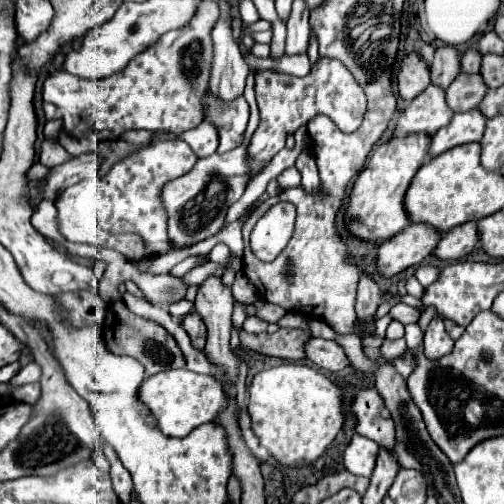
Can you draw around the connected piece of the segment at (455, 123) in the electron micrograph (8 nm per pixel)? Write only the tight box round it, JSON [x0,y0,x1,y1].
[428,109,488,159]

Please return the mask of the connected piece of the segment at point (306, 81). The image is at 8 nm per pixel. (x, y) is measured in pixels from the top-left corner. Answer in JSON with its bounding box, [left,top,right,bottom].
[250,57,366,163]

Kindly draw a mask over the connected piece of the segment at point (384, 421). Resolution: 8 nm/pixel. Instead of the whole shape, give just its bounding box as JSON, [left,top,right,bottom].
[350,389,394,449]

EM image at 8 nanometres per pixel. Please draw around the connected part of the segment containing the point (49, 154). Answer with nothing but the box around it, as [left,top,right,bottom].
[40,141,70,167]

